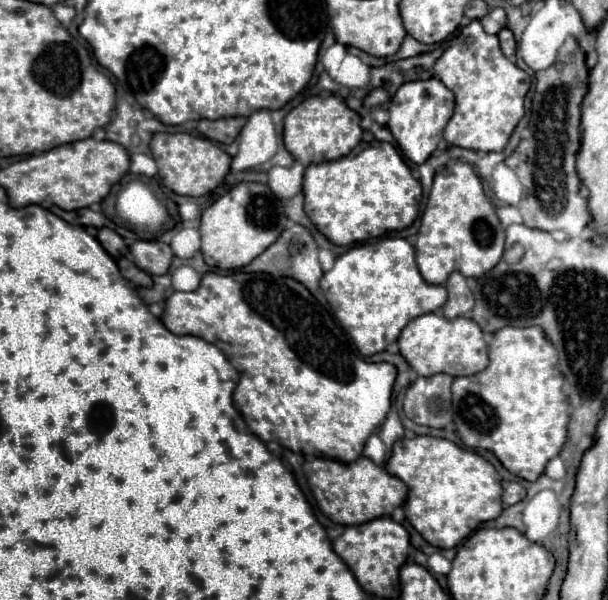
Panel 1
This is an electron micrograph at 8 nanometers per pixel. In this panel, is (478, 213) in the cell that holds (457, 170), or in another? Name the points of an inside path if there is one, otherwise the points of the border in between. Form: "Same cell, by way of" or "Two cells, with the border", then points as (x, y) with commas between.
Same cell, by way of (472, 200), (475, 211)

